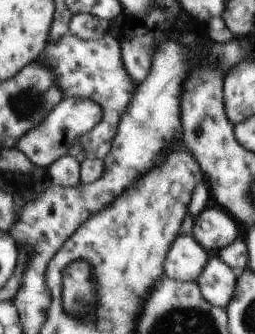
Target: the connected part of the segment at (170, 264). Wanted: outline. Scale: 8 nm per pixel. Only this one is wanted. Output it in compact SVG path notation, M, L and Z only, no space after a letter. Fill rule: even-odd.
M179 236L167 254L164 274L176 281L196 281L209 260L207 251L193 236Z

